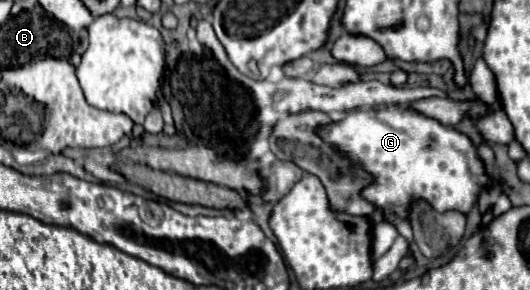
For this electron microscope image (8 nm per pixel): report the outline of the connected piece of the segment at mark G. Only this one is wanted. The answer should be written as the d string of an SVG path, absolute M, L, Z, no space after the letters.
M396 104L352 110L344 120L320 130L320 136L326 142L334 144L338 150L344 150L354 162L358 162L366 172L374 176L374 184L366 186L362 190L362 196L384 214L396 212L404 218L404 202L408 202L408 198L424 198L426 202L432 202L436 210L452 210L452 206L456 206L456 210L466 214L474 206L482 186L486 186L488 182L488 178L484 176L482 160L478 158L478 152L468 136L456 132L450 126L440 126L440 122L432 122L432 118L416 114L416 110L408 110L408 106Z

